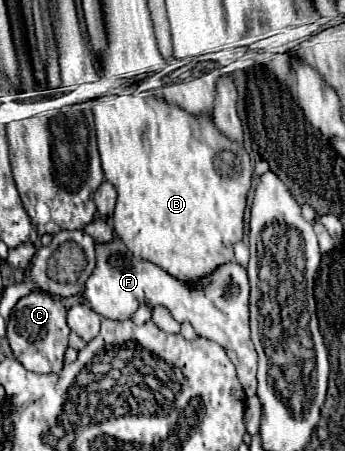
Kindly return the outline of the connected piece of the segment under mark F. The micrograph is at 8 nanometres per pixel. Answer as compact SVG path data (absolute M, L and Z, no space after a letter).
M120 239L96 245L96 259L98 267L94 269L94 275L90 275L90 279L86 281L84 289L84 299L90 303L90 307L106 319L130 319L142 303L146 303L148 307L164 305L178 323L188 321L192 323L192 327L200 337L220 343L226 349L228 357L234 361L238 369L238 379L246 391L246 419L258 419L258 421L246 421L246 429L250 435L258 433L260 427L260 399L256 395L258 357L250 341L250 329L248 329L246 269L240 263L230 261L218 265L210 275L186 283L172 277L162 267L150 261L134 259L134 255L126 249L126 245Z

